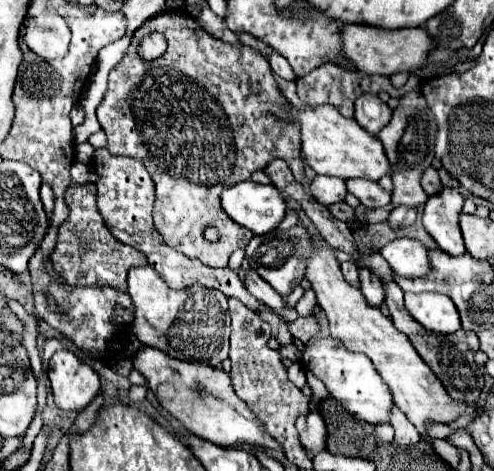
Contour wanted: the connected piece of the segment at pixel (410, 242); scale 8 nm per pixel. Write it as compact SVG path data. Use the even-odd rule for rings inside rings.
M410 237L388 241L380 249L380 255L388 261L390 269L400 277L410 277L410 279L422 277L430 269L426 247Z

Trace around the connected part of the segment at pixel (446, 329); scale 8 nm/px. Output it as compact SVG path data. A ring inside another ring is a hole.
M406 293L408 313L434 333L454 333L460 329L458 309L448 295L440 293Z

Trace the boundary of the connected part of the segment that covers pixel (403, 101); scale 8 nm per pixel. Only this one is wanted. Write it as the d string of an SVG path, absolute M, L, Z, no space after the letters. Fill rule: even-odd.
M410 91L404 97L400 97L400 103L392 113L390 123L378 133L378 139L382 141L386 157L392 167L390 179L394 183L394 191L392 191L394 205L420 207L426 203L428 195L424 193L424 189L420 185L420 177L434 159L434 133L436 133L436 125L434 125L432 113L430 113L422 93Z

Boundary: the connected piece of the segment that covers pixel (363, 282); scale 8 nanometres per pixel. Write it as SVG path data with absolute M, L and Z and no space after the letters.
M360 269L360 291L368 305L380 307L384 303L384 289L382 283L376 279L376 275L368 273L368 269Z

